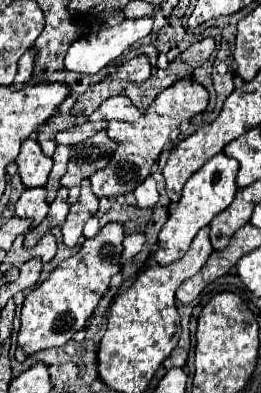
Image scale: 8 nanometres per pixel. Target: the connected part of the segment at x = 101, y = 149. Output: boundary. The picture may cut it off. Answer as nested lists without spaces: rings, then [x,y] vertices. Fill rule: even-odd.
[[[97,131],[87,141],[71,147],[69,157],[69,169],[61,177],[61,185],[69,189],[69,203],[77,203],[79,199],[79,183],[85,177],[91,177],[95,171],[105,169],[111,161],[113,153],[117,149],[117,143],[109,139],[107,131]]]

